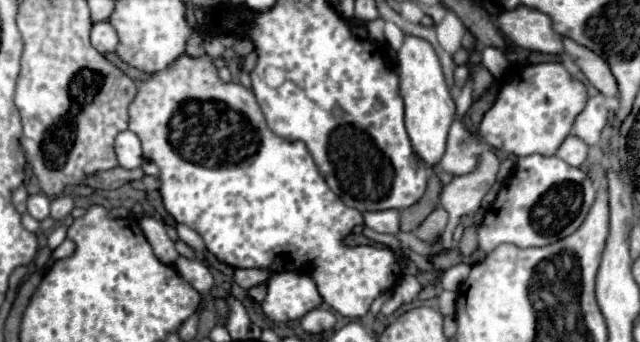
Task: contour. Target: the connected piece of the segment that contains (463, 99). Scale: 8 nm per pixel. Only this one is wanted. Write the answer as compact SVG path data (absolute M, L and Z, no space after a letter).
M472 78L466 82L466 86L460 90L456 98L456 118L462 118L472 104Z

